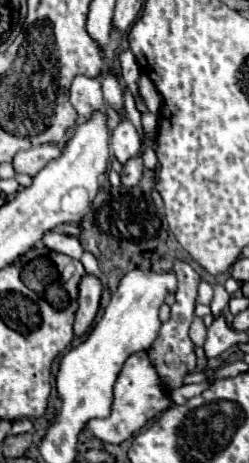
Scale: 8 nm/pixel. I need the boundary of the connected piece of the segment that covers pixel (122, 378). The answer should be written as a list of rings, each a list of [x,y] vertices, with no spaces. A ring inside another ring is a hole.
[[[140,352],[140,354],[132,354],[132,358],[128,358],[128,362],[124,362],[118,380],[114,384],[114,398],[112,398],[112,410],[108,418],[94,418],[88,420],[86,430],[102,440],[102,442],[110,442],[110,444],[120,444],[124,440],[128,440],[132,434],[136,434],[140,428],[144,428],[144,424],[148,420],[152,420],[156,414],[164,412],[170,406],[168,394],[164,394],[164,390],[160,390],[160,378],[156,378],[156,370],[152,370],[152,362],[148,362],[148,354]]]

